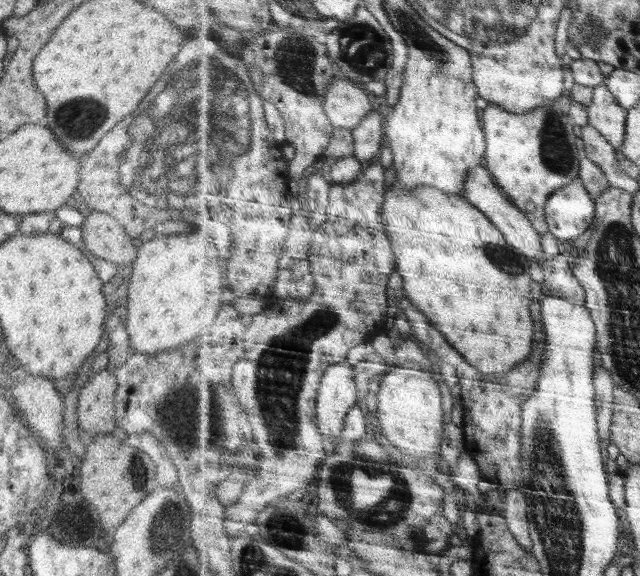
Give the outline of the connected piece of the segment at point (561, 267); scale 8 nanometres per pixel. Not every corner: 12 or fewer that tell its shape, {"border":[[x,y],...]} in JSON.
{"border":[[574,239],[543,263],[543,297],[585,306],[586,289],[572,268],[582,253]]}

